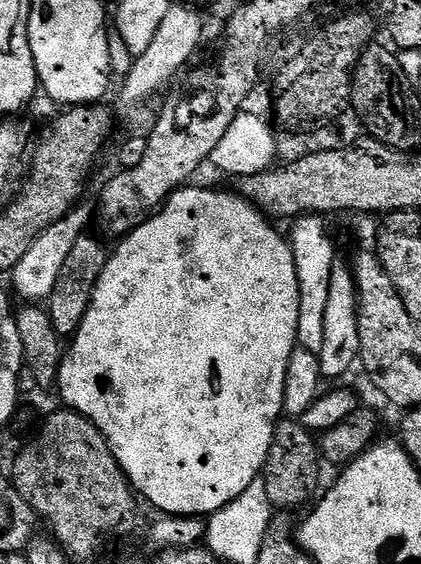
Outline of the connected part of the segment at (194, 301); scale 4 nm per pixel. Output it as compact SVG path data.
M185 185L168 198L167 203L138 229L123 236L109 254L108 262L97 279L89 309L70 346L60 362L56 387L60 391L61 404L80 415L85 415L106 437L124 476L141 496L145 495L154 506L168 517L195 515L207 517L225 507L234 497L261 478L264 462L270 453L274 429L282 418L286 365L290 365L290 353L297 347L298 309L300 286L298 269L294 265L292 244L275 231L273 220L262 214L255 203L228 191L211 191L208 187Z

